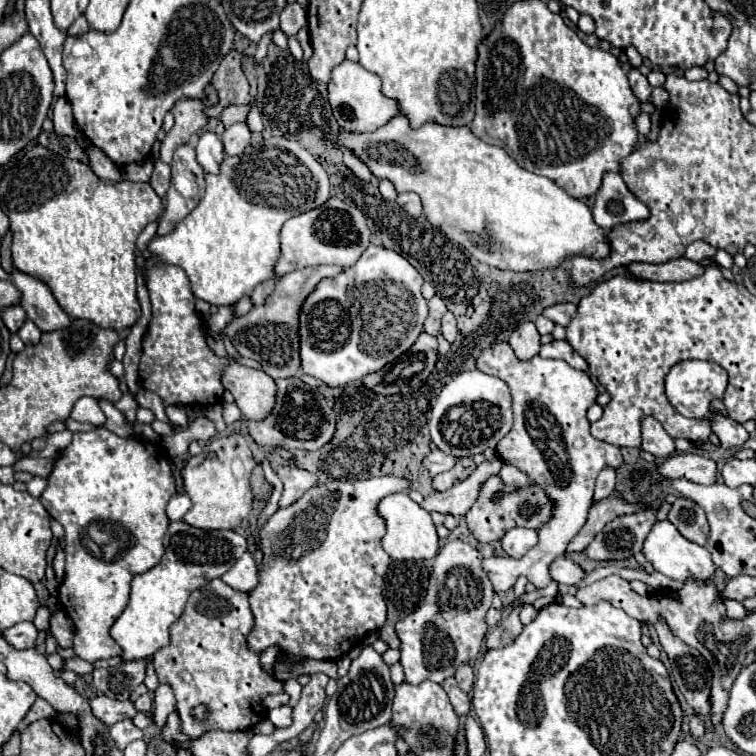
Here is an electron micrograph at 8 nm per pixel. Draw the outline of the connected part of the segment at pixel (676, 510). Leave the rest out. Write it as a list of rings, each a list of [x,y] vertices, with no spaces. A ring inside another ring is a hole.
[[[677,498],[667,514],[667,520],[691,542],[705,546],[707,534],[709,534],[709,524],[703,514],[703,508],[691,502],[689,498]]]

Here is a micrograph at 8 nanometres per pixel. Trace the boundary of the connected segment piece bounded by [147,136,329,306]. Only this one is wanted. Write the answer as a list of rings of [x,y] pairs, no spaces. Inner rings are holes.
[[[255,136],[251,146],[247,146],[241,156],[225,156],[219,174],[205,174],[205,182],[205,196],[197,208],[185,220],[181,220],[171,234],[153,238],[149,244],[153,258],[147,262],[147,266],[153,266],[157,260],[181,266],[187,272],[191,290],[197,298],[215,306],[235,304],[243,296],[249,296],[257,284],[275,276],[275,264],[281,256],[281,226],[291,216],[325,204],[329,200],[329,178],[325,168],[299,142],[273,136]]]

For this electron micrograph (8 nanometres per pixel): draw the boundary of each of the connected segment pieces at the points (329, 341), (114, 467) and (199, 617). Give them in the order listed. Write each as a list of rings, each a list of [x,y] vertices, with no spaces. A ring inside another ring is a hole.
[[[369,246],[359,262],[343,270],[335,278],[325,278],[319,282],[315,292],[309,294],[301,310],[301,370],[327,386],[345,386],[351,380],[361,380],[373,374],[407,352],[423,330],[423,322],[429,314],[427,300],[421,296],[421,274],[397,252]]]
[[[107,428],[91,432],[75,432],[73,442],[57,456],[41,504],[53,520],[65,530],[65,580],[59,588],[59,602],[75,624],[75,654],[87,662],[121,656],[121,646],[111,638],[109,630],[121,616],[129,600],[129,584],[133,576],[151,570],[163,556],[163,536],[169,526],[165,506],[177,494],[177,484],[169,466],[169,458],[155,444],[141,438],[121,438]]]
[[[215,578],[203,590],[191,594],[183,616],[171,626],[171,644],[153,656],[159,682],[169,684],[177,698],[181,732],[187,738],[201,738],[209,730],[251,730],[267,718],[263,698],[283,692],[283,682],[269,674],[261,666],[259,654],[247,646],[247,636],[253,626],[249,594]],[[197,704],[209,708],[209,718],[205,722],[197,722],[191,716],[191,708]]]

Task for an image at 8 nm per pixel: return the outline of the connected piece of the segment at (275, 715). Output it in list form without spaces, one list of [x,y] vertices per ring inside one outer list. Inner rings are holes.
[[[279,706],[279,708],[273,708],[273,710],[269,710],[269,720],[273,722],[275,728],[287,728],[287,726],[293,722],[291,712],[293,712],[291,706]]]

